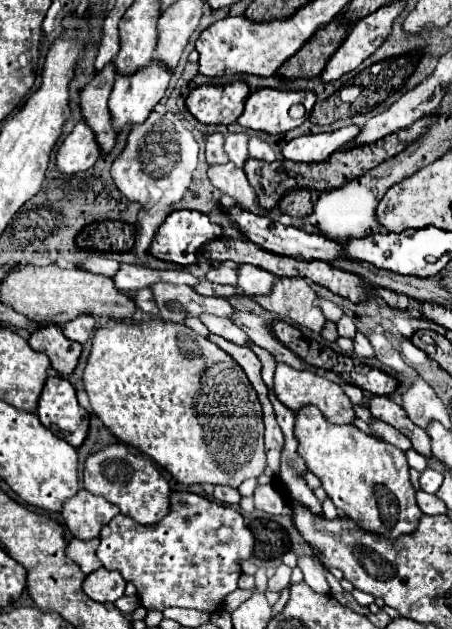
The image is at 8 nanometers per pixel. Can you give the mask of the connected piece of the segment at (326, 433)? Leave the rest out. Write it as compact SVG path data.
M312 405L302 407L296 413L296 437L300 441L298 453L302 453L302 457L306 459L308 471L312 471L322 481L322 487L328 493L328 497L334 501L334 505L342 509L346 517L350 517L360 529L386 537L388 541L396 541L398 537L410 535L416 531L422 511L416 505L416 491L408 479L410 467L406 461L406 455L400 449L396 449L394 445L386 441L378 441L362 433L354 425L330 425L322 417L322 413L314 409Z

